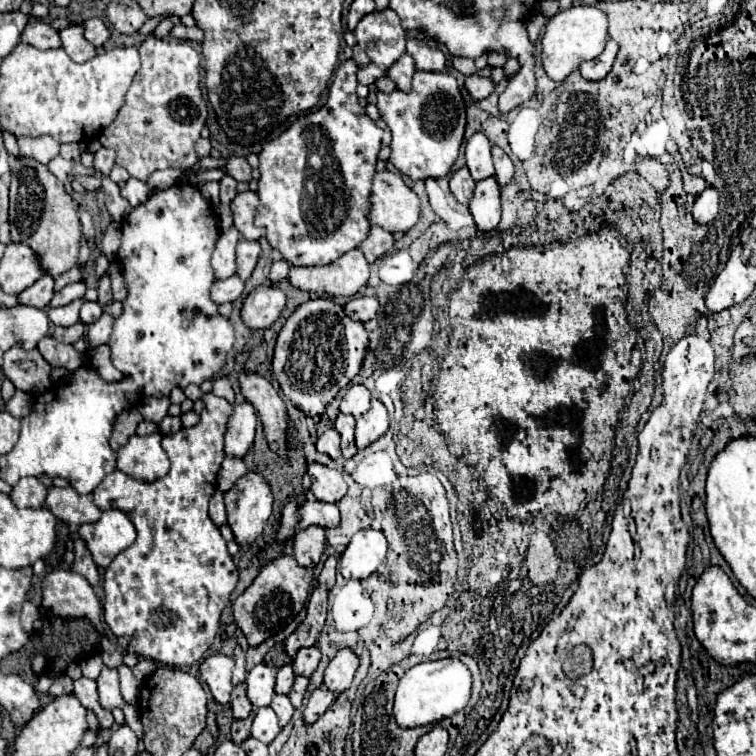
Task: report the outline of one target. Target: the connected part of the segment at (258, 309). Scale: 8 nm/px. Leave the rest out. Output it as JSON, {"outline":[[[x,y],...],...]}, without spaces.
{"outline":[[[261,284],[245,298],[241,318],[249,328],[269,328],[281,316],[285,304],[287,296],[283,290],[271,284]]]}

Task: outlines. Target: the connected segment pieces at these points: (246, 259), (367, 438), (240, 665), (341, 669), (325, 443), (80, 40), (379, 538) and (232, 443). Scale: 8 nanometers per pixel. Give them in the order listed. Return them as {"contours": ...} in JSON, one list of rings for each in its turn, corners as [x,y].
{"contours":[[[[241,240],[237,244],[237,274],[247,280],[253,272],[253,268],[257,266],[257,260],[261,256],[261,246],[259,242],[251,242],[251,240]]],[[[371,398],[371,408],[357,418],[357,432],[355,432],[357,448],[359,450],[367,448],[371,442],[381,438],[387,432],[387,428],[389,428],[387,408],[377,398]]],[[[237,646],[233,652],[233,660],[235,660],[235,668],[233,668],[233,684],[241,684],[247,678],[247,670],[245,670],[245,654],[243,650]]],[[[343,648],[337,652],[337,656],[329,662],[327,670],[325,670],[325,678],[323,684],[331,690],[331,692],[345,692],[351,682],[353,676],[359,668],[359,658],[351,648]]],[[[329,428],[325,430],[319,438],[317,438],[317,450],[323,452],[323,454],[329,454],[333,460],[339,460],[341,458],[341,452],[339,452],[339,434],[335,428]]],[[[71,22],[67,28],[59,30],[59,38],[61,38],[63,50],[67,52],[67,56],[73,62],[87,62],[89,58],[95,56],[95,46],[91,46],[91,42],[87,42],[87,38],[83,34],[83,24]]],[[[359,530],[341,554],[339,572],[345,580],[369,578],[387,556],[387,540],[379,530]]],[[[241,402],[235,406],[225,434],[225,454],[243,458],[253,446],[257,426],[257,412],[249,402]]]]}

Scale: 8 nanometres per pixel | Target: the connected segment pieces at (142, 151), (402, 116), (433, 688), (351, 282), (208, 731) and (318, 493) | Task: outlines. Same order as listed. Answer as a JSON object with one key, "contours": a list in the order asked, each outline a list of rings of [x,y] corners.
{"contours":[[[[147,38],[139,46],[141,68],[133,78],[133,84],[127,92],[127,102],[119,110],[115,122],[101,132],[99,142],[105,148],[113,148],[117,152],[117,164],[123,166],[133,178],[147,180],[155,170],[163,168],[191,168],[199,158],[195,154],[195,142],[201,136],[201,128],[207,120],[207,102],[201,94],[201,76],[199,76],[199,56],[187,44],[179,40],[157,40]]],[[[417,70],[411,92],[379,92],[377,108],[393,132],[389,162],[401,174],[413,180],[425,180],[429,176],[441,178],[449,174],[465,132],[465,104],[457,88],[457,80],[451,74]]],[[[459,658],[421,662],[409,668],[405,676],[399,680],[393,714],[397,724],[403,728],[425,726],[463,710],[469,702],[469,694],[471,694],[471,674]]],[[[359,248],[349,250],[327,266],[297,268],[291,266],[289,282],[319,297],[355,296],[369,280],[369,262]]],[[[209,712],[207,714],[207,728],[199,734],[199,738],[195,740],[195,748],[201,752],[201,754],[207,754],[207,750],[215,744],[215,738],[217,738],[217,722],[215,722],[215,714]]],[[[309,464],[307,472],[311,474],[311,492],[321,502],[339,502],[347,494],[347,484],[339,470],[331,470],[323,464]]]]}

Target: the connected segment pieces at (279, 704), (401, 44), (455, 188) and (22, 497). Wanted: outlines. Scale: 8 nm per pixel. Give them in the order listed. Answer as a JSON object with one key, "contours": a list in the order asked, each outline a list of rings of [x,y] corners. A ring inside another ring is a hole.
{"contours":[[[[275,694],[273,702],[271,702],[271,708],[275,710],[281,728],[289,724],[289,720],[291,720],[291,716],[293,716],[293,712],[295,712],[295,708],[293,708],[291,702],[289,702],[289,698],[287,698],[287,696],[279,696],[279,694]]],[[[391,8],[367,14],[357,24],[355,36],[371,62],[383,70],[389,70],[405,52],[407,34],[401,28],[399,16]]],[[[467,166],[459,168],[457,172],[451,174],[449,180],[449,188],[453,192],[453,196],[461,202],[461,204],[469,204],[473,198],[473,188],[475,188],[475,180],[471,178],[471,172],[467,170]]],[[[21,478],[11,492],[11,500],[17,508],[41,508],[47,488],[39,478]]]]}

